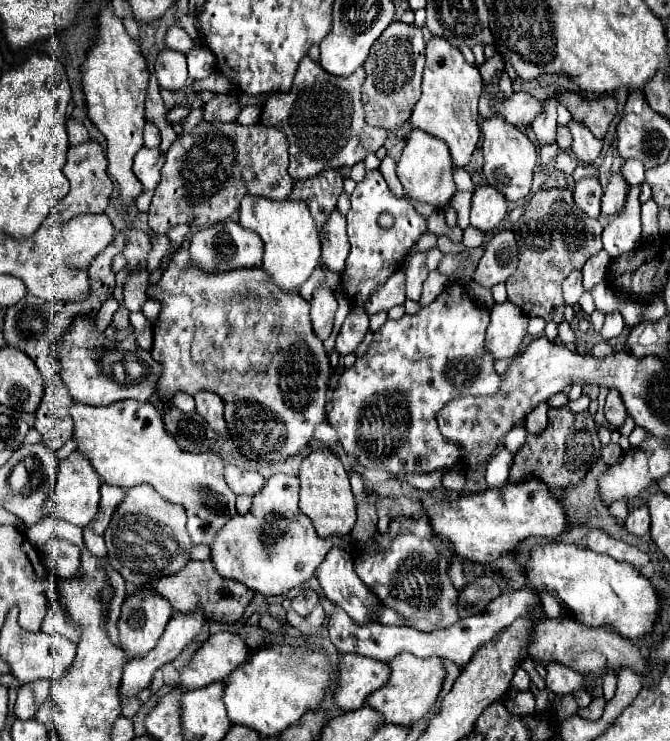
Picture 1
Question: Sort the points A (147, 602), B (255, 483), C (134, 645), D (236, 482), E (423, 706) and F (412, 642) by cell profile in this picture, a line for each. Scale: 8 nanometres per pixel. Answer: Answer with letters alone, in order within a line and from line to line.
A C
B D
E
F

